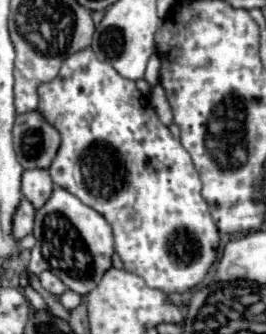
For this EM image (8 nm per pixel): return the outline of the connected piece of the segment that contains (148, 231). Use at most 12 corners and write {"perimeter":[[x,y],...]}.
{"perimeter":[[91,49],[39,85],[53,183],[167,295],[217,261],[191,155]]}

